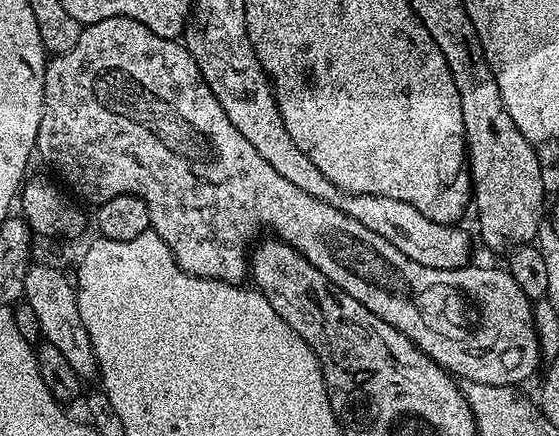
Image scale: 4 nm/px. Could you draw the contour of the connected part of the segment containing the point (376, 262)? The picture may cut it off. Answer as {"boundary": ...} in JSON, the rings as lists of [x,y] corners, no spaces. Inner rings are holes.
{"boundary":[[[116,16],[116,18],[95,22],[92,26],[83,26],[81,36],[77,36],[77,44],[73,44],[69,52],[56,54],[48,61],[43,89],[43,111],[41,124],[37,128],[35,149],[38,157],[43,157],[81,197],[88,198],[91,204],[113,200],[113,196],[126,194],[145,200],[145,208],[149,208],[151,230],[157,236],[161,236],[161,240],[165,240],[169,252],[173,252],[175,262],[186,274],[192,274],[198,278],[215,278],[218,282],[242,283],[249,274],[249,251],[253,243],[264,232],[270,232],[297,252],[301,252],[301,256],[308,258],[327,279],[337,284],[337,288],[349,292],[353,300],[361,300],[361,304],[365,304],[369,312],[381,316],[385,324],[395,326],[397,332],[404,334],[418,350],[428,354],[437,365],[442,366],[448,374],[458,379],[486,386],[518,387],[519,382],[534,376],[535,369],[538,368],[539,362],[541,363],[539,341],[533,322],[532,299],[527,298],[525,292],[521,292],[521,284],[513,280],[510,272],[506,269],[498,270],[495,266],[475,266],[476,264],[468,264],[456,270],[425,268],[425,264],[417,264],[417,260],[409,260],[409,256],[393,248],[393,244],[389,244],[385,236],[377,236],[377,232],[371,232],[369,228],[365,228],[365,224],[359,224],[357,220],[353,220],[353,216],[322,202],[317,196],[309,196],[309,192],[301,192],[297,184],[289,184],[289,180],[285,180],[285,176],[281,176],[281,172],[277,172],[277,168],[273,168],[273,164],[269,164],[269,160],[265,160],[265,156],[261,156],[261,152],[257,152],[257,148],[253,148],[253,144],[249,144],[249,140],[245,140],[245,136],[241,136],[237,128],[233,128],[233,120],[229,120],[229,116],[225,116],[225,108],[217,104],[217,96],[213,96],[209,84],[205,84],[201,76],[201,68],[197,68],[197,60],[193,60],[193,56],[182,41],[157,36],[157,32],[145,28],[145,24],[137,20]]]}

